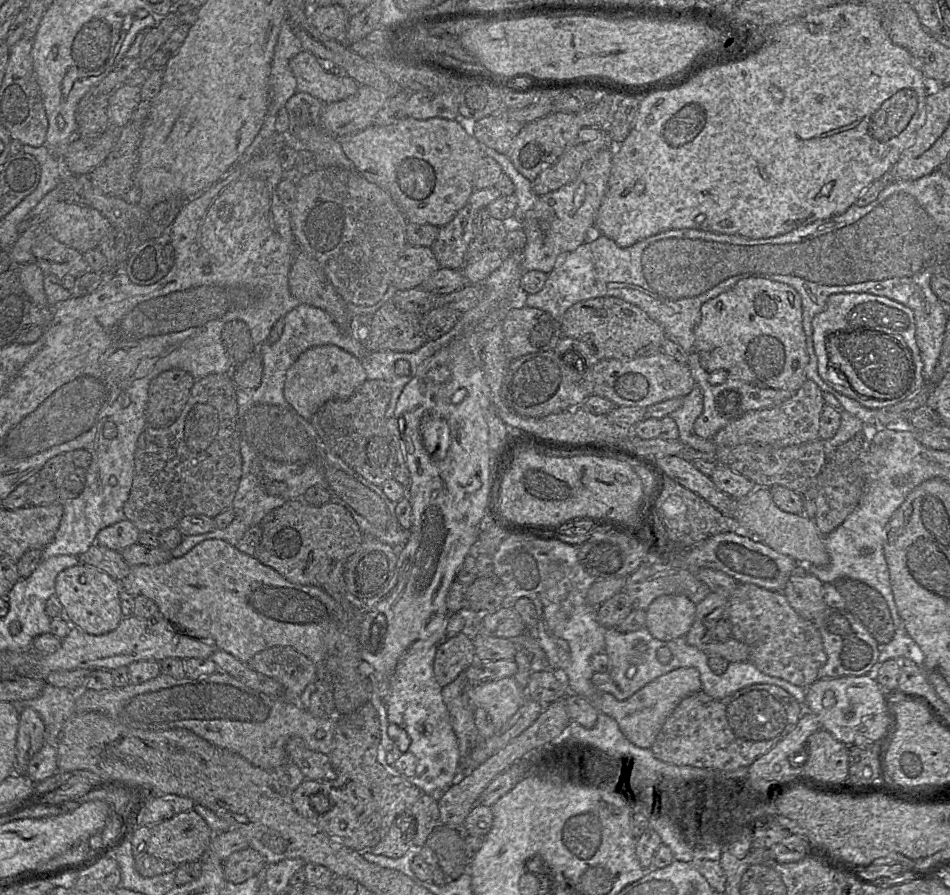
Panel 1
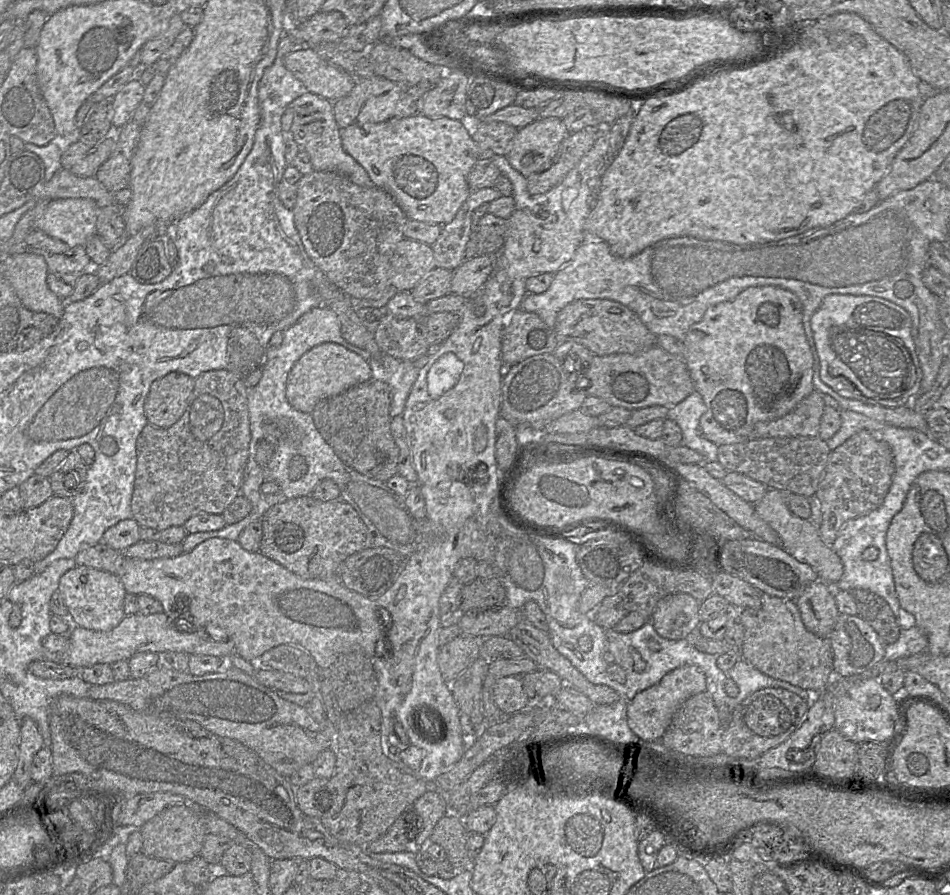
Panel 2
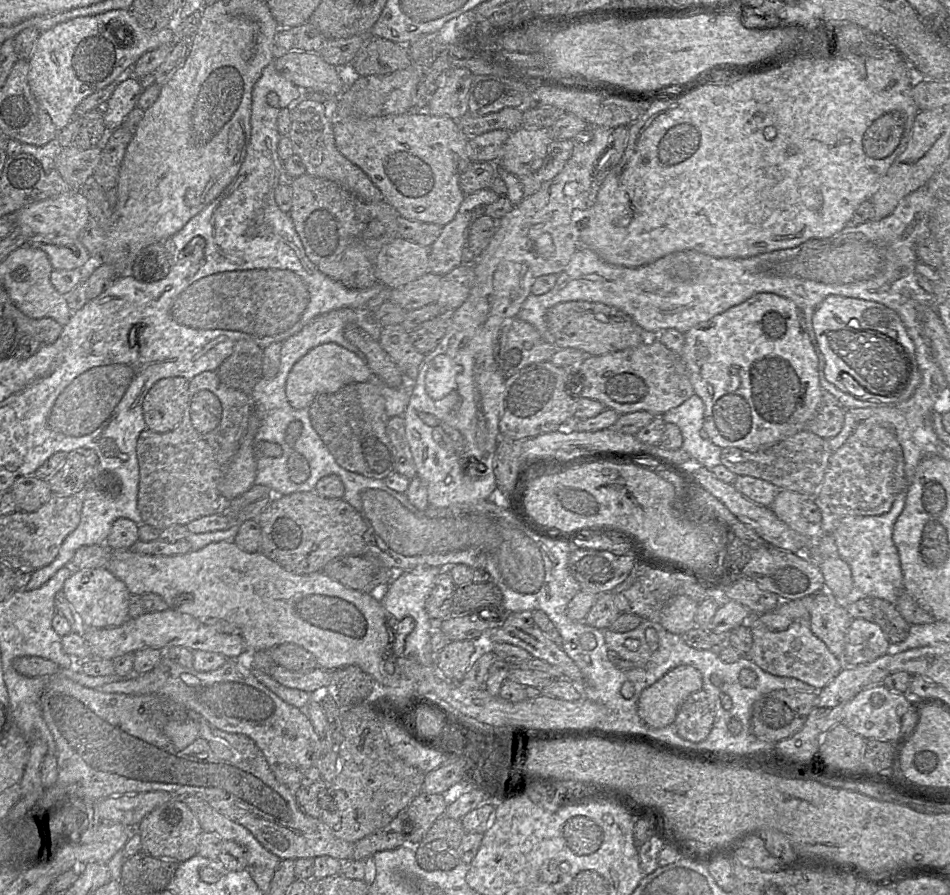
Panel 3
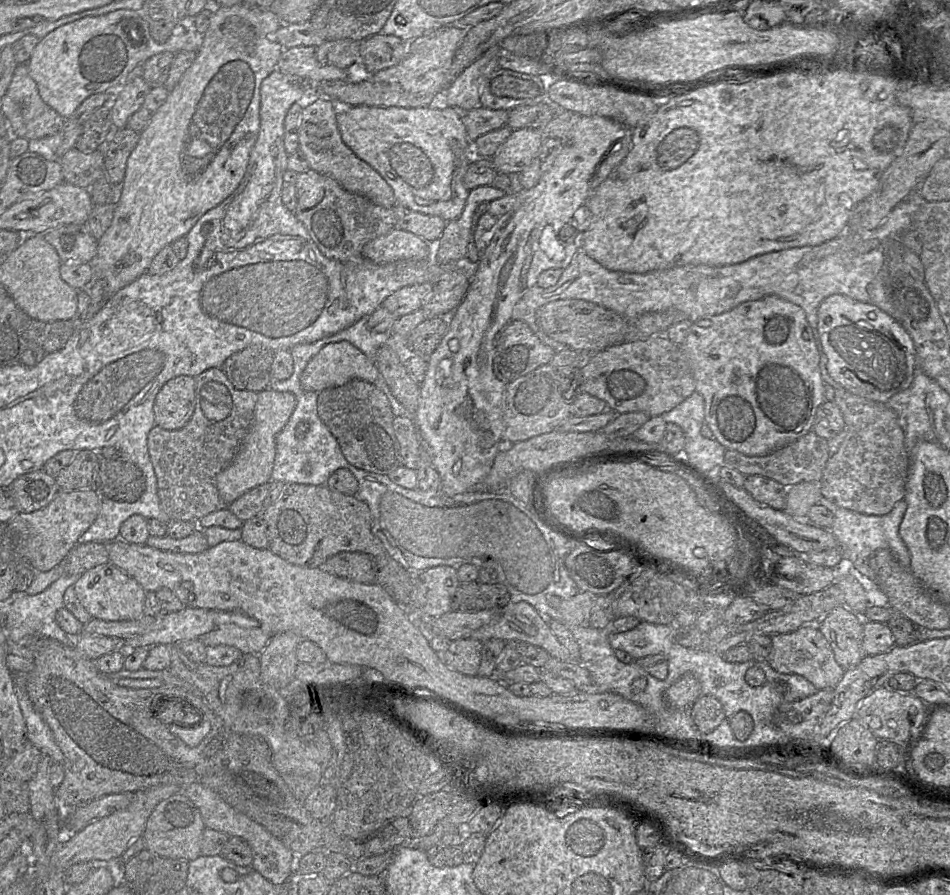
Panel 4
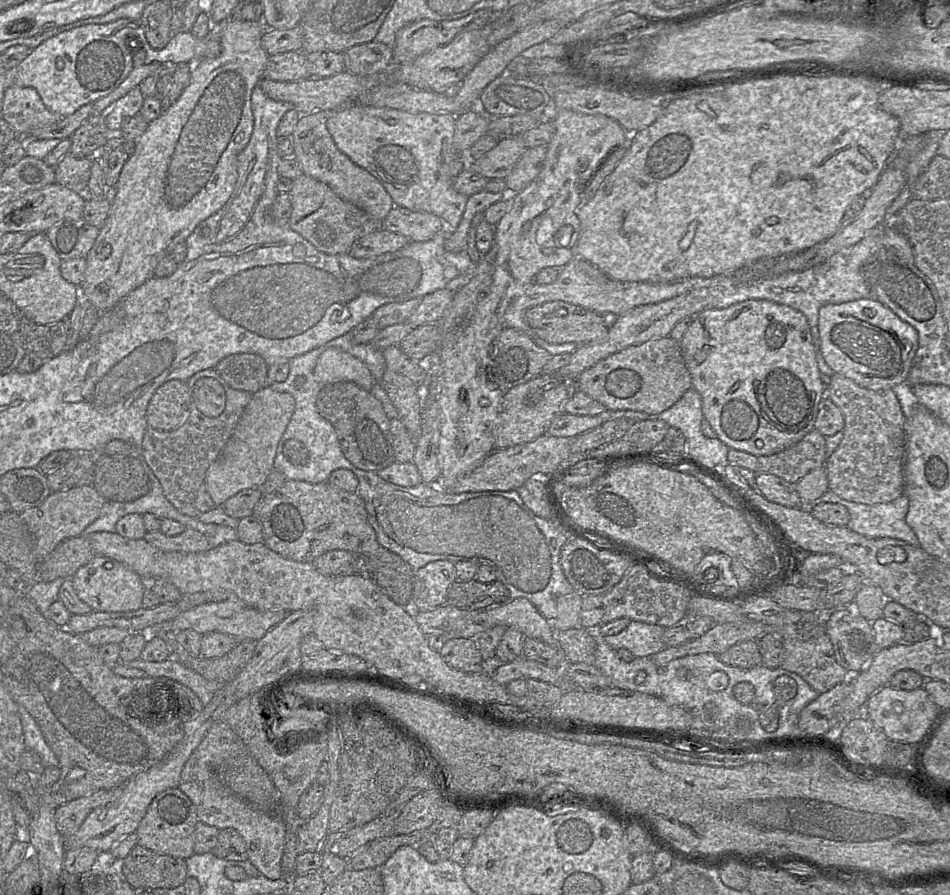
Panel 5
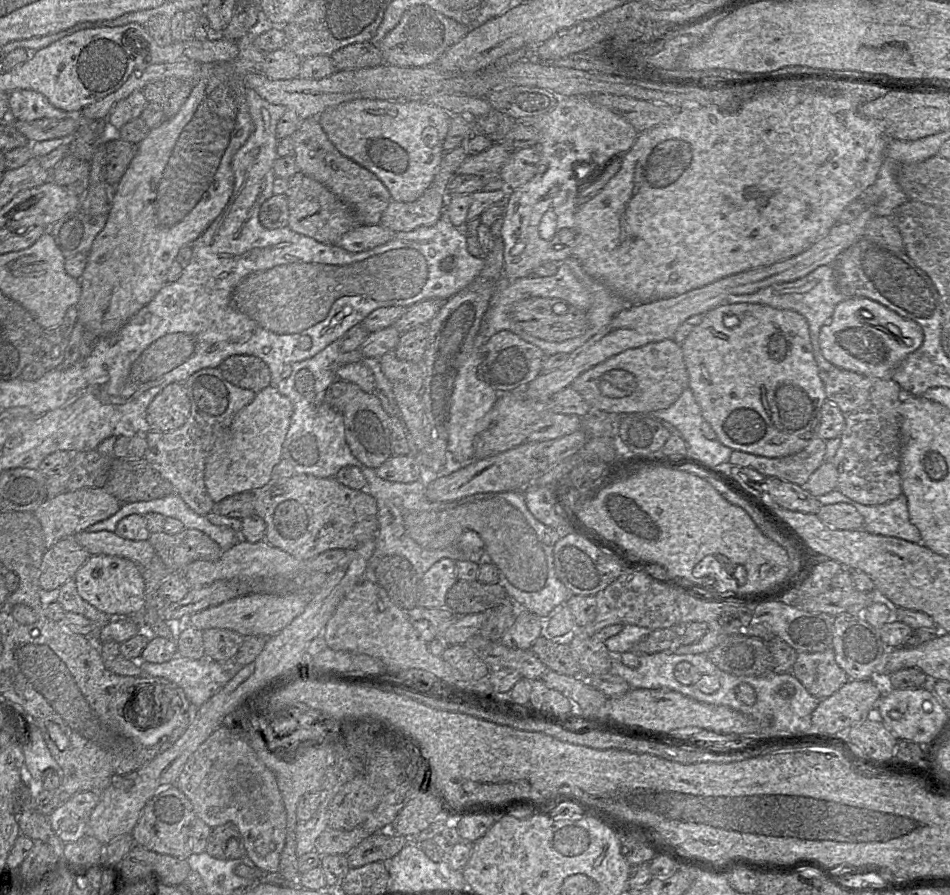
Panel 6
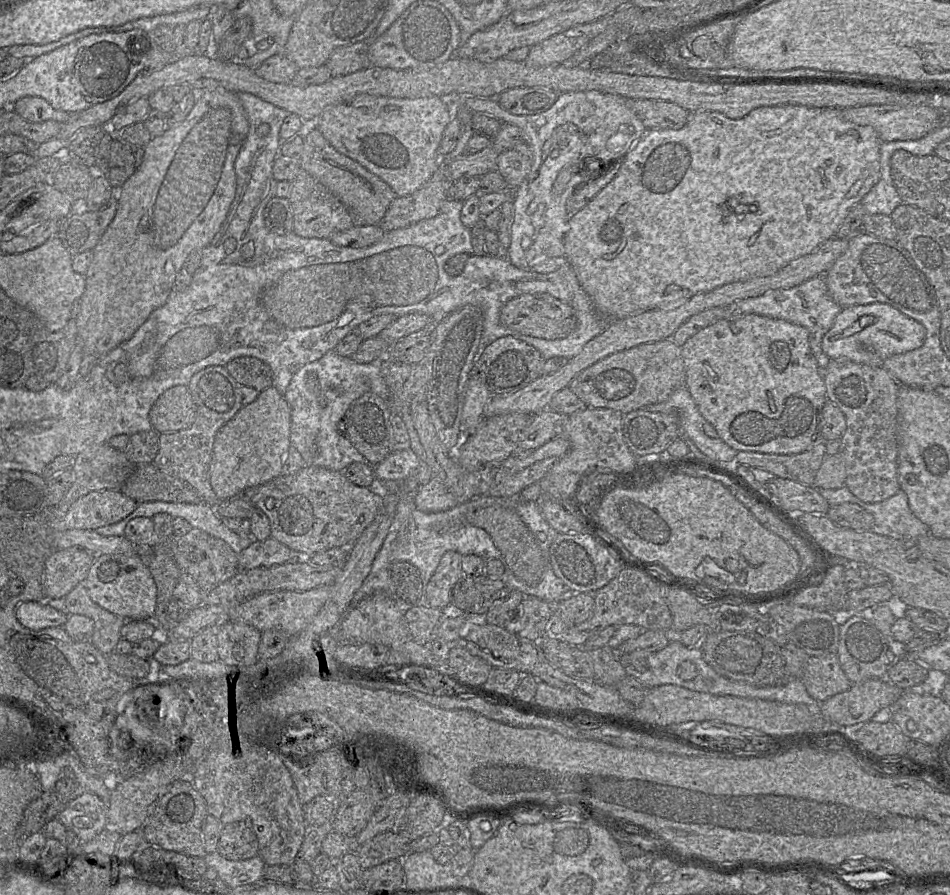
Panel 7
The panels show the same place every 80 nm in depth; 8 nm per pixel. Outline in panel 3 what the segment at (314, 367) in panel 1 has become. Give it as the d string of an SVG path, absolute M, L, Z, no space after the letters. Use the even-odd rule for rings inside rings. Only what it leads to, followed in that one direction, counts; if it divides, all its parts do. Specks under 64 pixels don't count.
M325 343L311 349L293 365L286 381L286 397L295 409L309 408L319 394L334 393L348 384L370 380L373 373L365 360L336 343Z

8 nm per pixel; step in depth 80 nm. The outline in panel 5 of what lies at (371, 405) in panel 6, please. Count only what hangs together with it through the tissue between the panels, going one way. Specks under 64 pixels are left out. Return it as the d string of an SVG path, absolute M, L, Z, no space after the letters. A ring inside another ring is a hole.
M336 382L320 390L316 407L334 427L344 456L357 469L378 472L394 462L390 419L382 403L353 382Z

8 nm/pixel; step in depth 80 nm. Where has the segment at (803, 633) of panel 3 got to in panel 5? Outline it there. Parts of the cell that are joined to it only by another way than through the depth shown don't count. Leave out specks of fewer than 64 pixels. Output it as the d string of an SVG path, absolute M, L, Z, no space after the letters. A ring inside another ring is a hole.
M828 635L809 641L783 640L783 643L784 659L780 667L798 674L818 693L848 682L850 674L836 661Z

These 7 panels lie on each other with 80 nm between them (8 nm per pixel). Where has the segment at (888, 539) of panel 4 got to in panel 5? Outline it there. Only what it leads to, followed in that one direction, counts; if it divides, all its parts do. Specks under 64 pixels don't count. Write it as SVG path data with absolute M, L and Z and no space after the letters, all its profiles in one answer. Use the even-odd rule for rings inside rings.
M828 490L817 503L834 503L844 505L850 513L847 527L868 538L893 538L919 547L919 540L907 523L909 499L906 494L897 499L876 505L866 505L845 501Z

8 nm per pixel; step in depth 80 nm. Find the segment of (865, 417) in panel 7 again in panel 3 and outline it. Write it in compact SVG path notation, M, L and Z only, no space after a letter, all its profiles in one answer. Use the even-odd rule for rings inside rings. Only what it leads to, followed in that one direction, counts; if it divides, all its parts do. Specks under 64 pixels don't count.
M862 422L846 442L831 454L816 498L839 518L875 516L889 512L897 495L902 491L906 491L907 495L907 489L908 478L905 475L903 450L893 430L878 422Z

